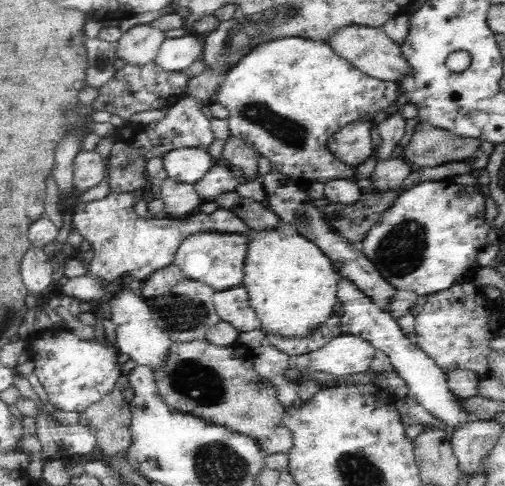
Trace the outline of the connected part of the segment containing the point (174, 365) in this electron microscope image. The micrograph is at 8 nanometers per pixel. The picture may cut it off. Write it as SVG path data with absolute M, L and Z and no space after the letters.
M206 338L172 341L166 359L153 370L156 392L171 412L200 417L254 438L266 457L286 453L292 447L292 434L282 424L285 407L278 401L276 386L256 371L253 357L253 350L237 342L212 345Z

